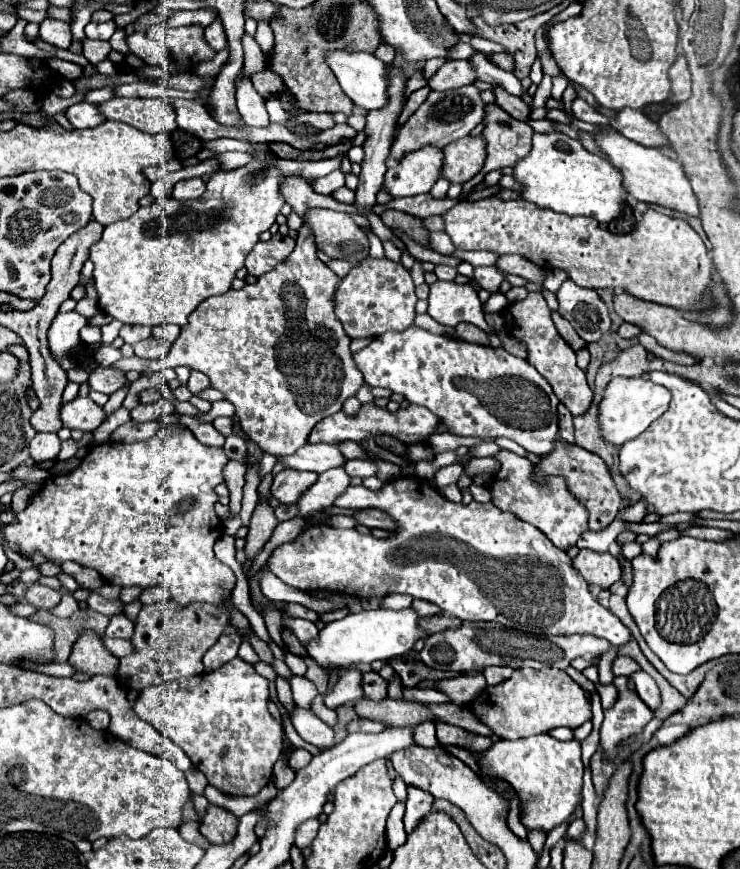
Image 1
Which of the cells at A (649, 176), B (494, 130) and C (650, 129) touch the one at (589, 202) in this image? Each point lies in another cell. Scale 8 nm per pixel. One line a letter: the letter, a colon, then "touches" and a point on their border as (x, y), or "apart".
A: touches (621, 176)
B: touches (529, 151)
C: apart

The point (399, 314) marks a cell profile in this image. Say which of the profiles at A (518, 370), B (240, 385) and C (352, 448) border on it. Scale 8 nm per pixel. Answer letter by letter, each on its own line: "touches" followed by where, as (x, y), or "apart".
A: touches (393, 330)
B: touches (341, 323)
C: apart

